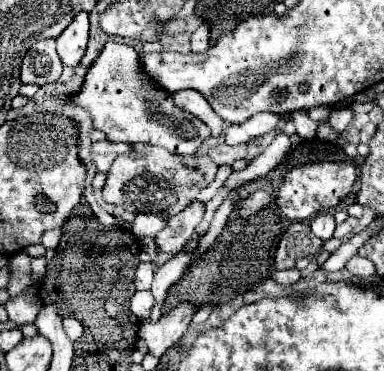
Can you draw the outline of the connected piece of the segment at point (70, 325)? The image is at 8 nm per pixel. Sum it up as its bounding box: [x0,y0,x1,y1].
[63,317,83,341]

